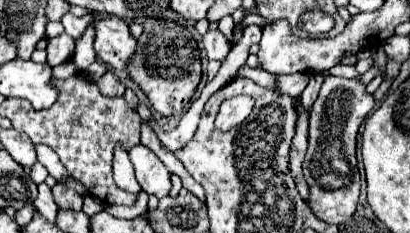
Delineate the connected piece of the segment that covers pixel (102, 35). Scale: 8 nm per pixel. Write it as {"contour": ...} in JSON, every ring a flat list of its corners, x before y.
{"contour":[[109,16,103,20,95,20,95,52,107,64,118,79,136,92,138,97,143,96,138,85,132,81,127,73,127,68,133,60,137,40,131,36,129,24,117,16]]}

